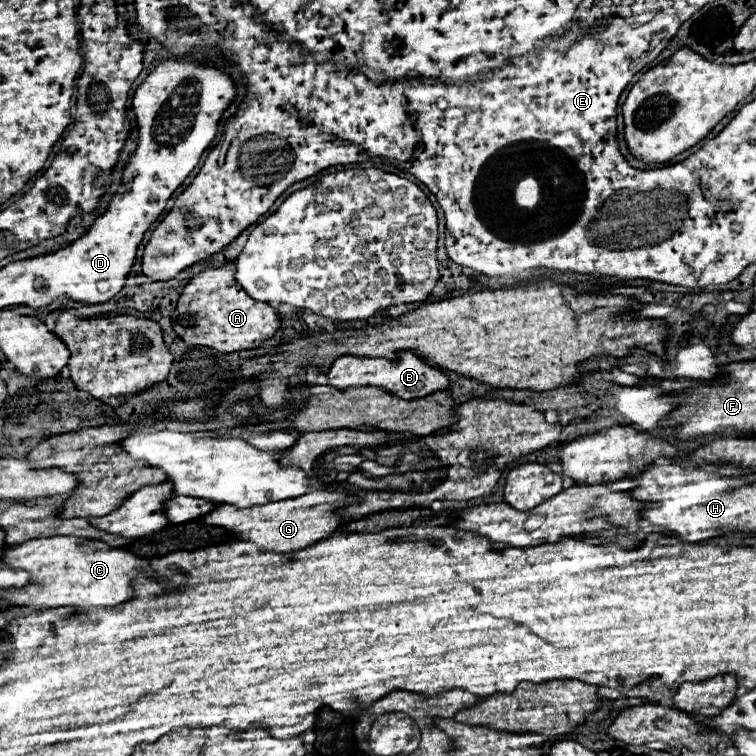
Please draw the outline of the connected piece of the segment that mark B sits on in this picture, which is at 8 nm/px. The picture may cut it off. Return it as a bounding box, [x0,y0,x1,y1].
[326,352,448,398]

